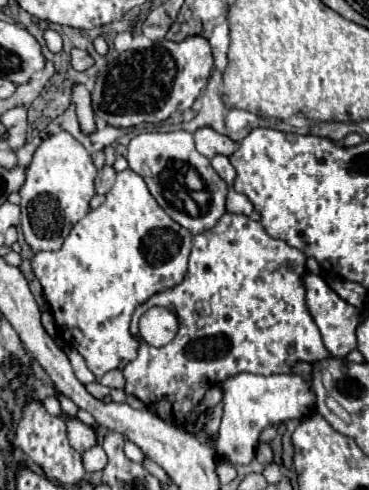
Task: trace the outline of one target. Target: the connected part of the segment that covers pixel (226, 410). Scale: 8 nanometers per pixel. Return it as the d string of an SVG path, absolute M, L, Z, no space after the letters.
M239 373L219 383L219 387L223 391L223 421L215 449L233 465L247 465L255 457L255 445L261 429L287 419L301 419L309 407L313 407L313 391L309 391L309 383L295 373L269 377Z

